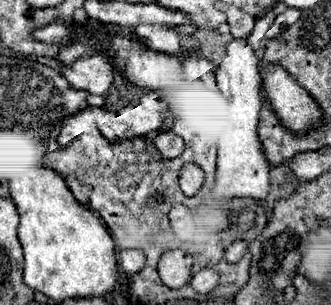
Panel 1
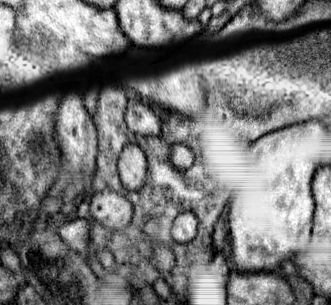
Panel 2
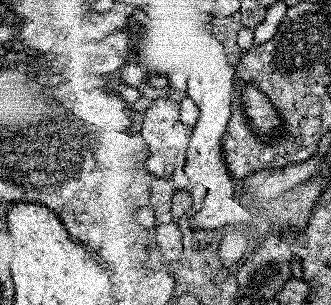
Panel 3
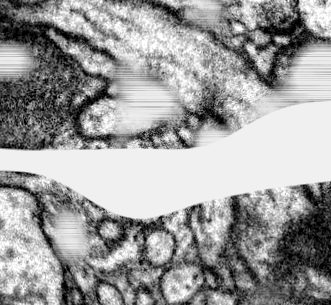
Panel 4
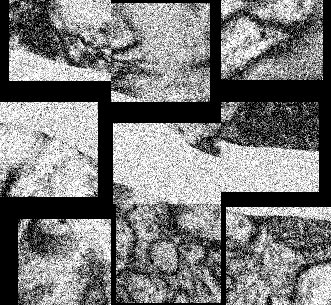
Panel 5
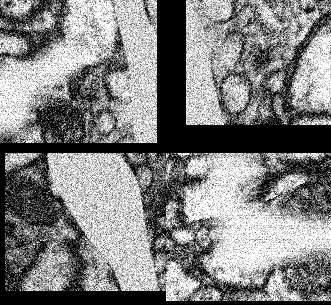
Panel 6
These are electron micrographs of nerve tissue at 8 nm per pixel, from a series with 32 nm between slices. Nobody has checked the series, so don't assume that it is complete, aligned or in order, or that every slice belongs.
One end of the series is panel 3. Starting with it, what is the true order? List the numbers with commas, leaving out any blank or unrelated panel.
3, 1, 6, 5, 4, 2

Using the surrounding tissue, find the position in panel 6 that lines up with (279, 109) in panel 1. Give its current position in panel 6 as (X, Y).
(61, 282)

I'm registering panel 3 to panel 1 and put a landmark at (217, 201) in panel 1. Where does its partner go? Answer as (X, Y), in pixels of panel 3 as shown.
(206, 226)

